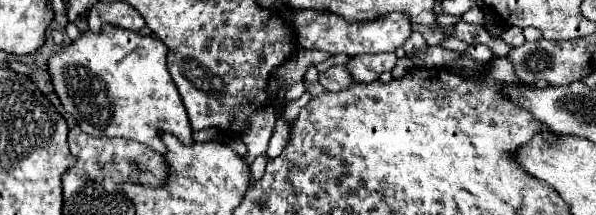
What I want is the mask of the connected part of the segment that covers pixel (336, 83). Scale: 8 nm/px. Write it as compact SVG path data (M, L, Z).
M336 65L336 67L330 67L326 73L320 75L320 83L328 91L342 91L344 87L352 85L352 79L350 79L348 69L344 65Z

